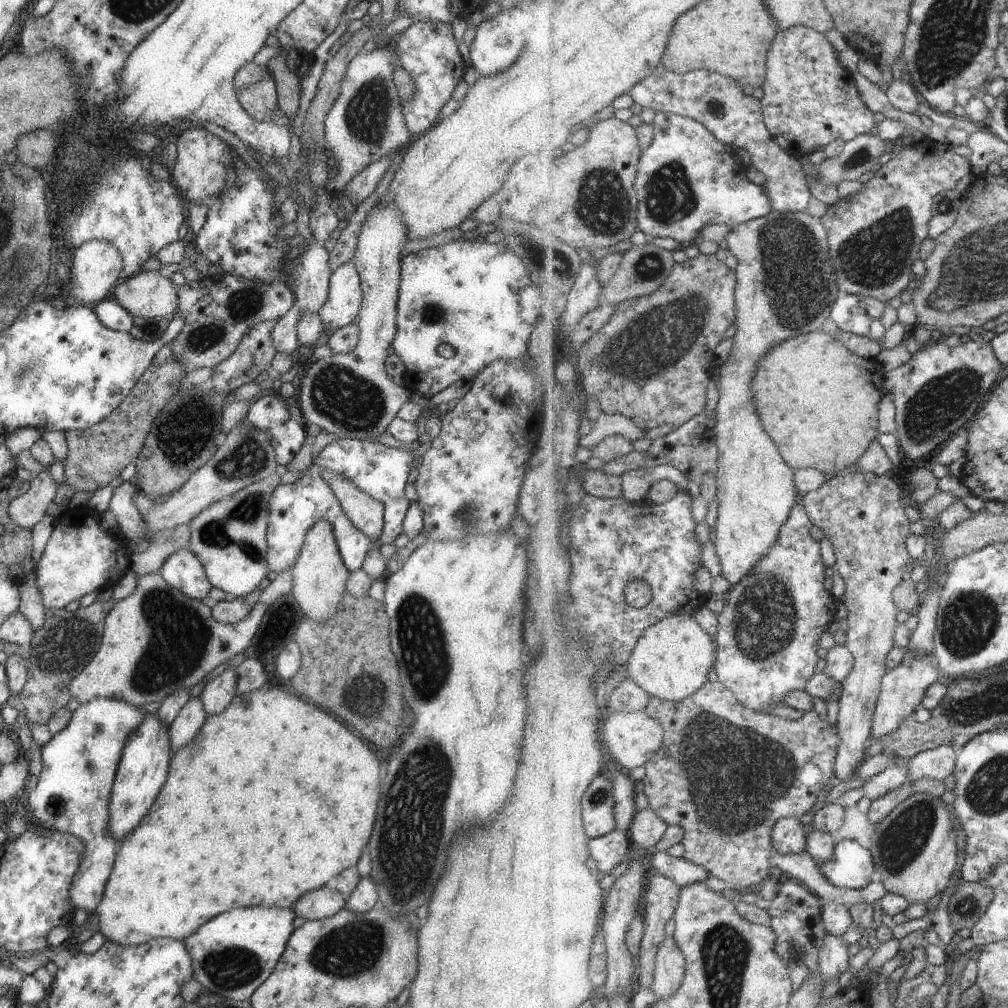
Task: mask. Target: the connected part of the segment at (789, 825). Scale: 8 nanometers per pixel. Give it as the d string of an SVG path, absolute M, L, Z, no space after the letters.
M783 818L771 834L775 850L781 855L801 855L807 852L807 833L797 818Z

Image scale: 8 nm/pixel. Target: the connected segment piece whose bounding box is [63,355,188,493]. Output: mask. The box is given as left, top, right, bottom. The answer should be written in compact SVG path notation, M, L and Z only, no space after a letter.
M170 356L163 364L153 366L149 364L143 374L119 406L109 416L90 428L79 431L65 431L67 440L67 458L63 462L64 484L75 491L89 493L105 488L114 480L125 466L134 463L139 456L151 422L159 414L159 410L167 404L169 398L183 386L182 378L188 369L181 366L177 358Z

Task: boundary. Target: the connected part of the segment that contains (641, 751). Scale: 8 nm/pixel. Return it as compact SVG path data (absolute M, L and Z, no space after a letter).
M609 710L600 723L598 732L607 755L627 770L648 764L663 747L662 725L645 712L612 712Z

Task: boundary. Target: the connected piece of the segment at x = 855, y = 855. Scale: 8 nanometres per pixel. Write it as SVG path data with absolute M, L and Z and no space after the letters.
M843 840L835 846L833 860L819 864L825 880L837 888L863 889L871 883L875 872L873 850L867 850L859 842Z

